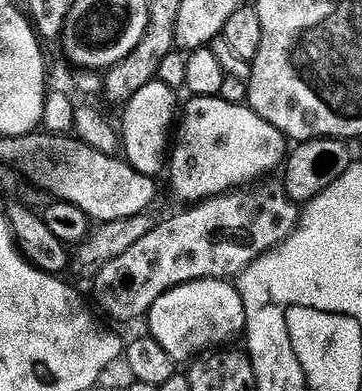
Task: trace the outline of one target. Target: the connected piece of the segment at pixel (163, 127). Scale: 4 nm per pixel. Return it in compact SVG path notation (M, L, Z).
M155 78L147 86L142 86L123 107L122 126L120 124L118 128L122 156L140 174L156 178L165 171L170 133L178 114L176 96L175 89Z

